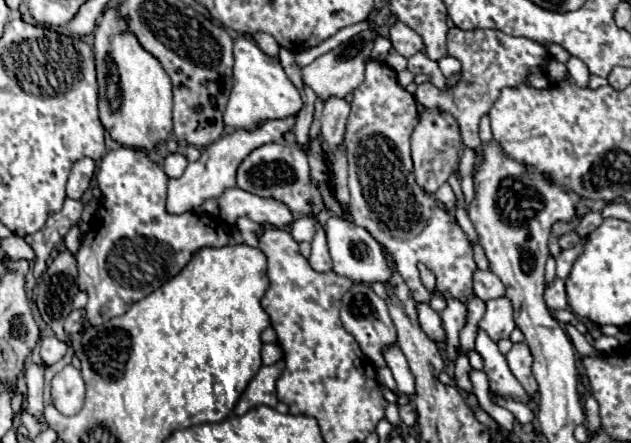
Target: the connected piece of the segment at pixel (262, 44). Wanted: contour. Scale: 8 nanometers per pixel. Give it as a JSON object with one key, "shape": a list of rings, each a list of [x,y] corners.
{"shape":[[[254,33],[252,39],[258,43],[258,47],[260,47],[266,55],[270,55],[270,57],[276,57],[276,55],[278,55],[280,45],[274,41],[272,35],[268,35],[268,33]]]}

